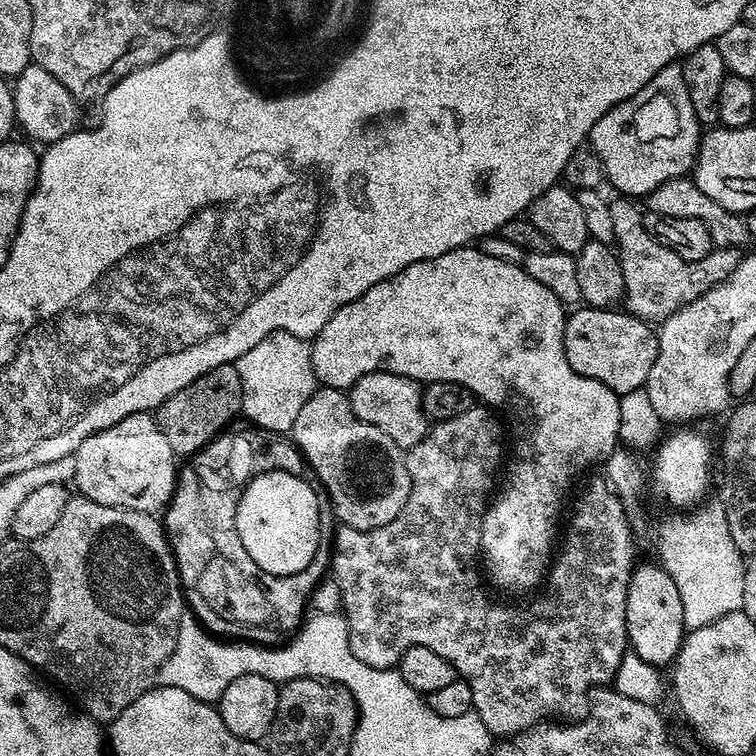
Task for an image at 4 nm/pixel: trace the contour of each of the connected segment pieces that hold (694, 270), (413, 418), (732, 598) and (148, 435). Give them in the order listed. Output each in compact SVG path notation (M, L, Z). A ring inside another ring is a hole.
M628 198L611 201L615 247L618 249L624 279L622 304L632 315L649 322L663 322L679 308L685 308L721 284L727 276L734 274L742 259L739 247L716 248L701 260L684 260L648 233L644 225L644 212L632 204L635 203Z
M371 372L362 374L362 378L358 378L358 382L354 382L351 388L347 389L347 393L354 414L362 418L362 422L378 426L378 430L387 434L402 450L418 446L418 442L426 438L430 421L422 406L424 388L421 381L393 372Z
M701 503L697 512L689 516L672 516L660 528L660 544L664 548L680 548L684 556L692 556L689 564L684 564L678 571L678 583L684 607L684 622L689 629L701 628L731 612L739 612L744 606L744 569L745 557L734 546L734 538L730 536L730 526L724 513L723 503Z
M135 412L114 426L95 432L82 442L82 446L78 446L75 460L75 491L102 506L160 514L171 502L178 457L174 450L170 450L166 434L162 434L156 425L155 415Z

